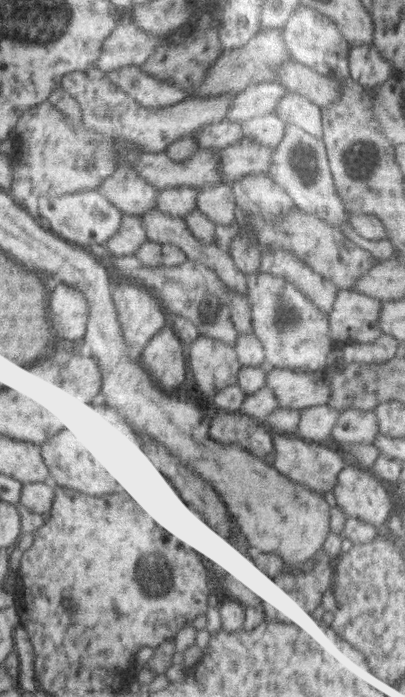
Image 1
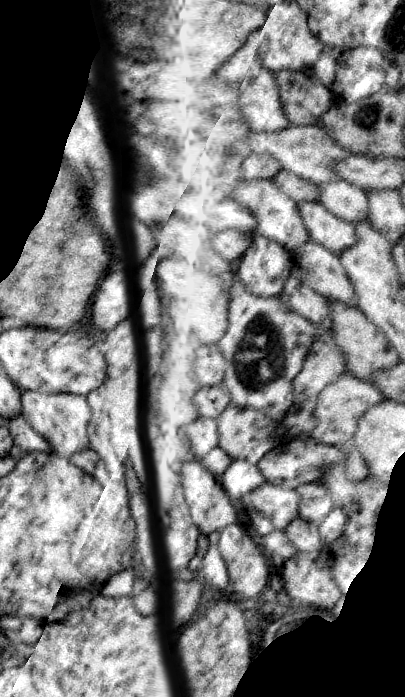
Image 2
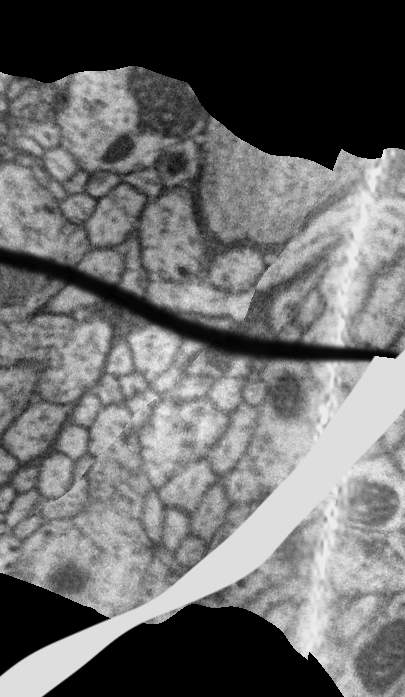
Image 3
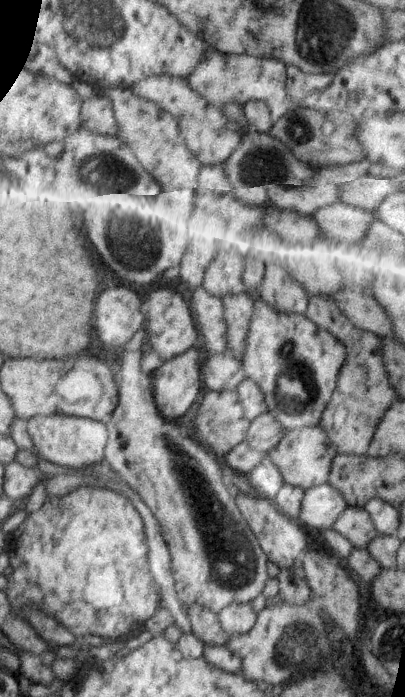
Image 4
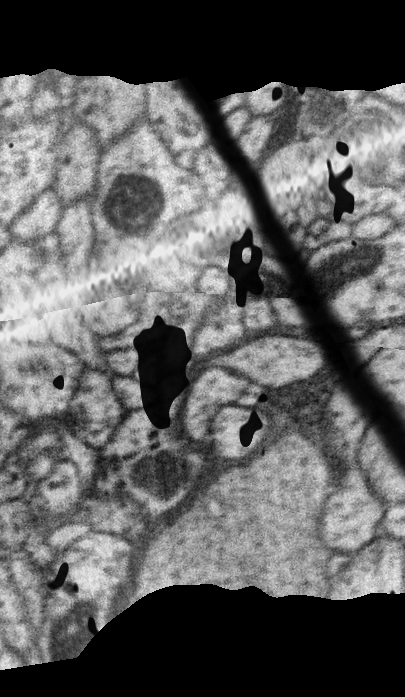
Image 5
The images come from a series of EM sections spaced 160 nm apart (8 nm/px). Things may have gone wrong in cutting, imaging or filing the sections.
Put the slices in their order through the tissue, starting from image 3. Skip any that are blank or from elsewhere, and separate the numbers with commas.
3, 1, 2, 4, 5

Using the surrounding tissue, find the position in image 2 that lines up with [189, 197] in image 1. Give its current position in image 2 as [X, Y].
[228, 214]

